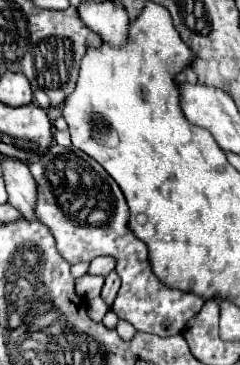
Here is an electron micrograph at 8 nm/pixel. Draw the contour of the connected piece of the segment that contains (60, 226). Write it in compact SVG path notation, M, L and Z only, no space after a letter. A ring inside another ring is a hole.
M52 143L40 161L30 165L30 171L40 187L36 217L52 231L62 257L68 263L92 261L98 255L116 259L121 286L112 305L114 313L142 333L158 337L182 333L186 323L198 315L206 301L200 295L162 287L162 283L158 283L148 261L146 243L142 243L128 227L130 211L118 183L114 183L94 159L72 145L60 147Z

